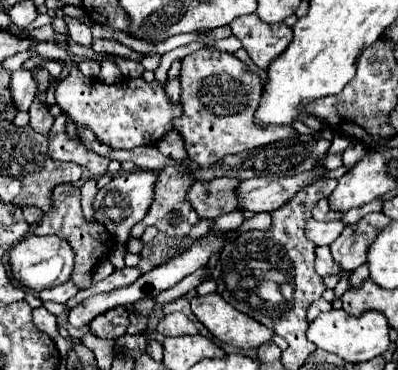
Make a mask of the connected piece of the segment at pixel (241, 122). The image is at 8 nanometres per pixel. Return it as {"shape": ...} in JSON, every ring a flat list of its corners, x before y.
{"shape":[[200,49,184,57,180,83,184,115,176,119,176,131,186,145,188,157,196,163,216,163,226,155,262,147,296,133,292,127,290,131,286,131,286,127,254,127,252,119,254,107,258,107,258,95,262,95,262,79,230,53]]}

